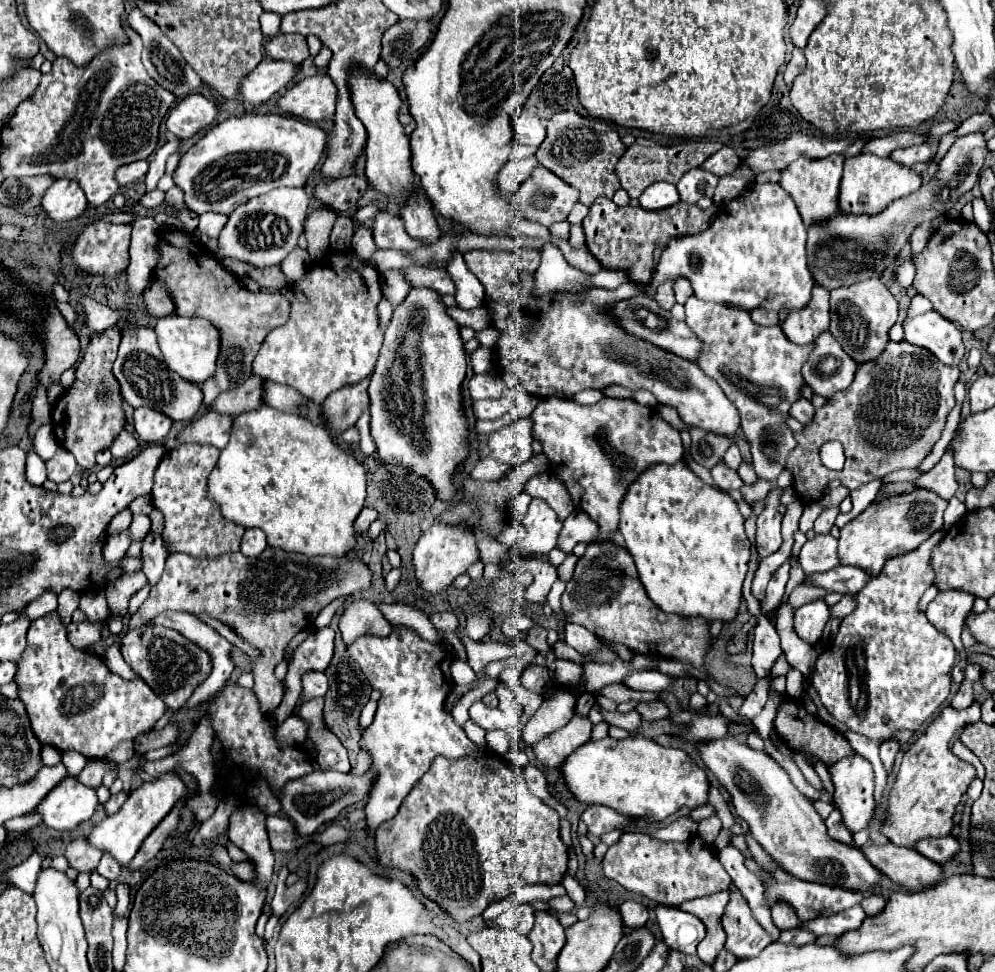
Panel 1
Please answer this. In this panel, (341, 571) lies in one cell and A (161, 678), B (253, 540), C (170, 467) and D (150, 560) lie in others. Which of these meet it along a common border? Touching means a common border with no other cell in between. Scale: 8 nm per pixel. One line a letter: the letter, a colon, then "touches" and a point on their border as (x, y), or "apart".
A: touches (139, 627)
B: touches (253, 556)
C: touches (203, 559)
D: touches (162, 570)

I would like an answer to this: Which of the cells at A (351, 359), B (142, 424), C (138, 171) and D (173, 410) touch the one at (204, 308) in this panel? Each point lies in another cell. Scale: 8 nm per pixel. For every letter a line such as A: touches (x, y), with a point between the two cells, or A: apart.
A: touches (267, 334)
B: apart
C: apart
D: touches (202, 394)

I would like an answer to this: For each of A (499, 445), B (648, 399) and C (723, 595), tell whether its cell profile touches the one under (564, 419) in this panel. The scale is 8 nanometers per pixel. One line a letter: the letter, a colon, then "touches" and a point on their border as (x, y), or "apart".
A: touches (532, 427)
B: touches (643, 404)
C: touches (635, 479)

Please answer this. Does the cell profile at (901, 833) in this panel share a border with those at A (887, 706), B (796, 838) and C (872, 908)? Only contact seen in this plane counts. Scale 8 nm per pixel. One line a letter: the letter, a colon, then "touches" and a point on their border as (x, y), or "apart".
A: touches (935, 713)
B: apart
C: apart

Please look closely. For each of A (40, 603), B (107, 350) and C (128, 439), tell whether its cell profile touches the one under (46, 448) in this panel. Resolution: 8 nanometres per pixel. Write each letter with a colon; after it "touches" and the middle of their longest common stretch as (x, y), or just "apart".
A: apart
B: touches (54, 434)
C: apart

